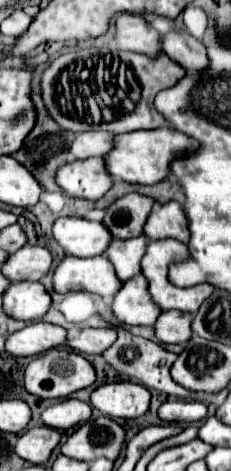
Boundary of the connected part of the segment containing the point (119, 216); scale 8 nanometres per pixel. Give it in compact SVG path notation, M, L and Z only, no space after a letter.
M129 193L117 199L103 219L103 225L113 233L115 239L133 239L143 233L143 225L153 209L155 201L151 197Z

